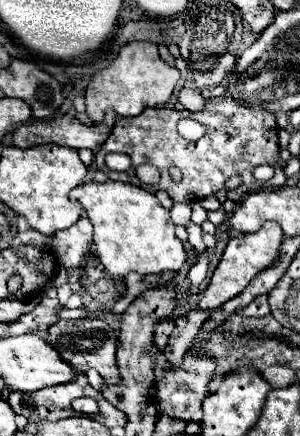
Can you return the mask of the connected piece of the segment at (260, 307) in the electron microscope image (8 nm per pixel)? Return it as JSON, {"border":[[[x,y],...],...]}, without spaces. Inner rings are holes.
{"border":[[[257,296],[247,308],[239,310],[243,316],[249,316],[249,318],[263,318],[267,316],[271,310],[269,310],[269,304],[267,304],[267,296]]]}

